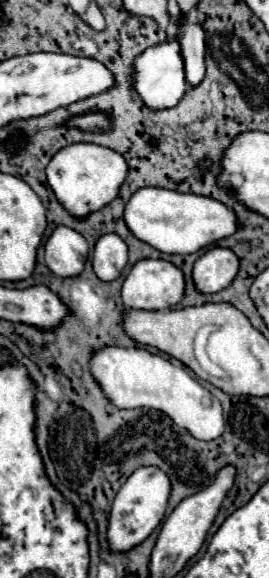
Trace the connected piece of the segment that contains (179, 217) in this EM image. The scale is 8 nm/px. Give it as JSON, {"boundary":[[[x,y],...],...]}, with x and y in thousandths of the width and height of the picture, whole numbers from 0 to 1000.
{"boundary":[[[517,325],[465,353],[457,381],[487,405],[591,436],[732,436],[888,398],[881,370],[814,346],[599,325]]]}

